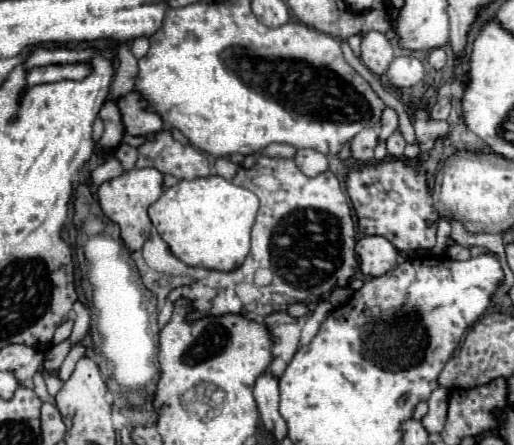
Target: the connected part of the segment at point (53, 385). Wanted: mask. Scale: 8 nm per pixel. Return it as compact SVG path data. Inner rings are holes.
M44 372L44 380L46 380L46 386L48 386L48 394L50 396L56 396L58 390L62 388L62 380L58 378L58 372Z

